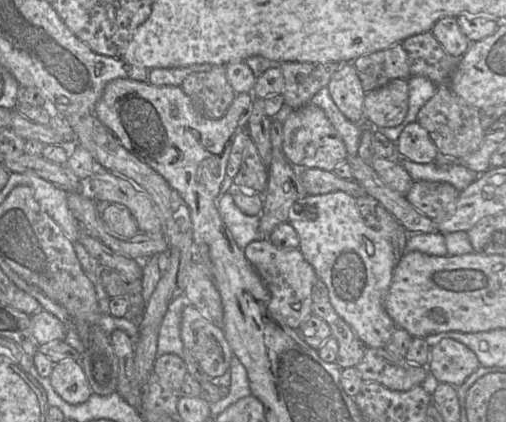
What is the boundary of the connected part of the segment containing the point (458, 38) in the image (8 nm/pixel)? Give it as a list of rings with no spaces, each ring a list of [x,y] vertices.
[[[456,17],[439,19],[432,27],[431,32],[444,50],[454,57],[461,58],[471,44],[461,31]]]

